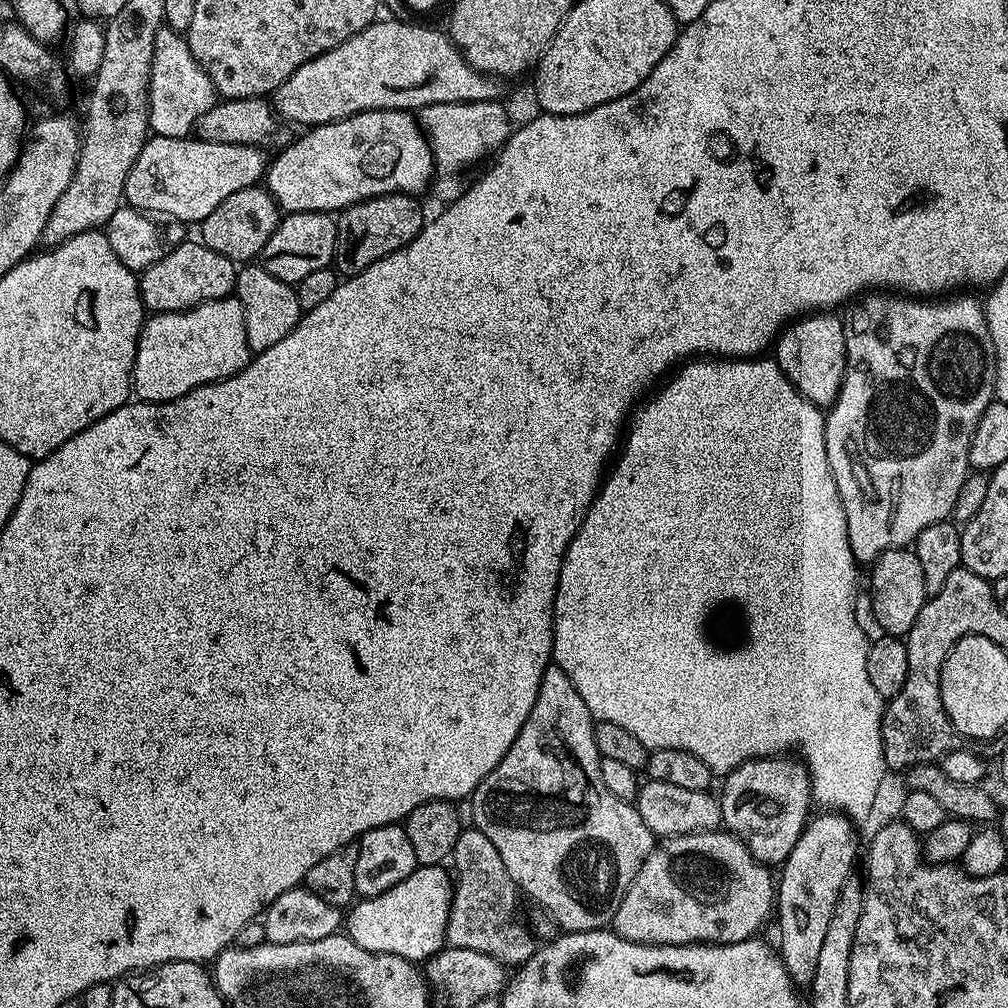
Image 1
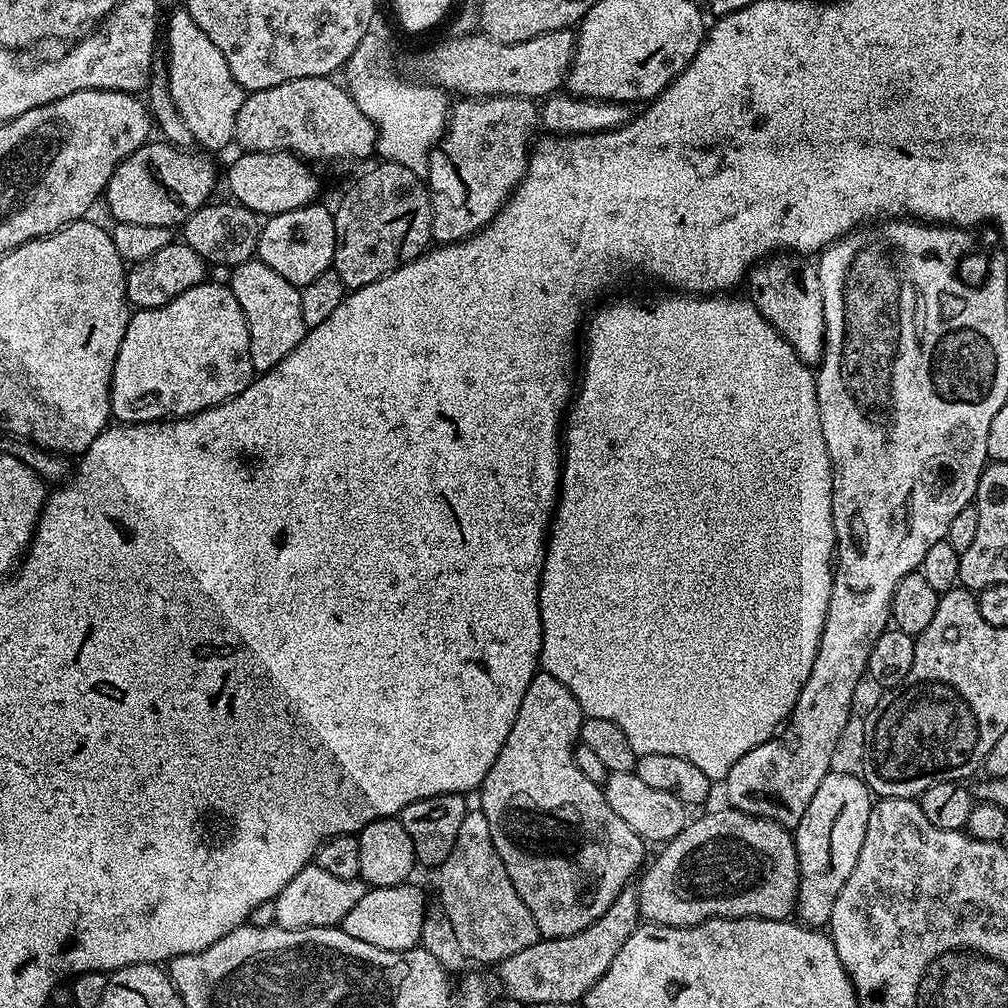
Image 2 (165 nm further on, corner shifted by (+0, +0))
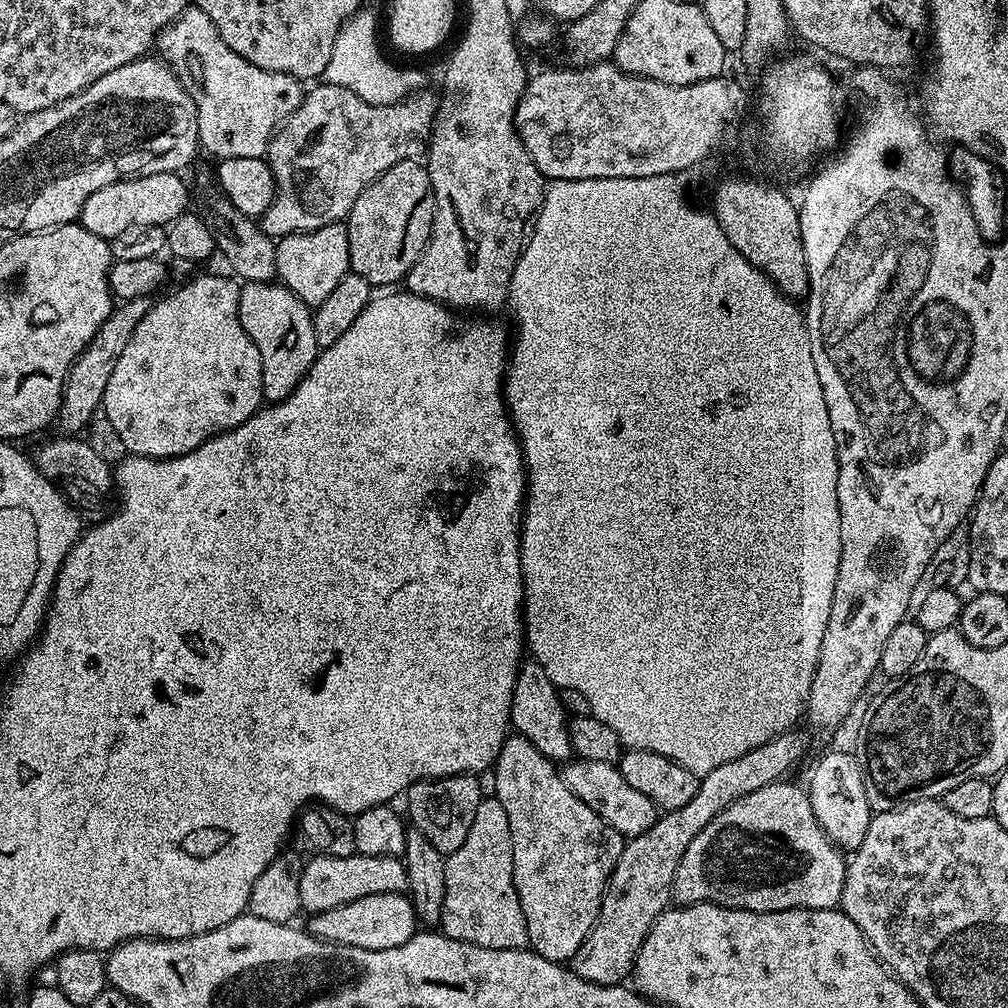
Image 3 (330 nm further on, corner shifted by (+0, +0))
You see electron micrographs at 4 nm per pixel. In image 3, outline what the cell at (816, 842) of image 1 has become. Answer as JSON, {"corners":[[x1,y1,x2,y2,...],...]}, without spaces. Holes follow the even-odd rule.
{"corners":[[848,752,826,753,817,762,812,772,812,781,806,784,806,791,814,818,818,818,818,826,822,826,829,842,848,854,862,846,862,838,866,838,866,830,874,813,866,798,864,769,860,767,860,761,855,755,851,756]]}

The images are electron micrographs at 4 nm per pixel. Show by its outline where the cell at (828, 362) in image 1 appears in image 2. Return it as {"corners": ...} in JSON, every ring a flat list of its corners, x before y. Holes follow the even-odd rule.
{"corners":[[773,254,761,260,746,277,747,299,790,342,790,346,809,366,819,365,824,356,826,318,822,306,822,282,815,263,800,254]]}

